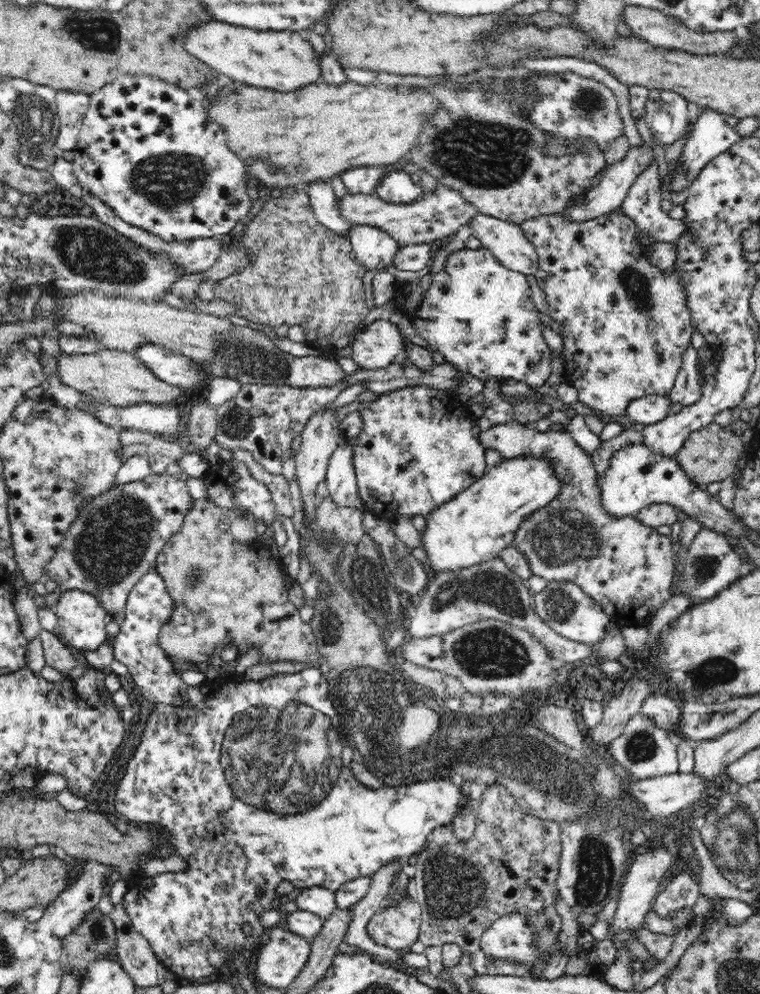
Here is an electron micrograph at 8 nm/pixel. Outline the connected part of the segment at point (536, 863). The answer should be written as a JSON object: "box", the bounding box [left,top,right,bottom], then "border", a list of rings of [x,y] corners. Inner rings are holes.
{"box":[408,782,562,977],"border":[[[494,782],[485,786],[481,800],[477,803],[477,828],[473,833],[473,836],[468,841],[456,841],[453,844],[442,846],[440,849],[435,848],[434,850],[426,849],[423,852],[418,852],[412,859],[412,862],[416,866],[416,875],[414,882],[408,885],[408,892],[410,896],[419,902],[421,907],[421,927],[419,932],[419,940],[424,944],[425,947],[438,945],[442,947],[447,943],[454,943],[460,946],[464,951],[471,954],[471,963],[477,974],[512,974],[514,976],[524,977],[526,969],[522,965],[516,963],[510,963],[510,961],[504,961],[502,959],[499,962],[494,962],[486,959],[486,955],[480,947],[480,940],[484,931],[495,921],[498,917],[508,914],[508,912],[521,912],[527,918],[531,918],[531,923],[535,926],[535,930],[538,931],[536,936],[536,945],[540,951],[548,953],[551,947],[557,944],[557,939],[560,939],[560,928],[562,928],[562,922],[560,916],[554,907],[554,894],[556,894],[556,880],[558,877],[559,870],[559,858],[561,854],[561,829],[560,824],[555,821],[542,821],[540,819],[532,818],[530,815],[525,814],[521,807],[516,803],[514,796],[510,794],[510,791],[502,784]]]}

